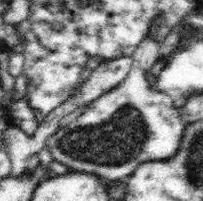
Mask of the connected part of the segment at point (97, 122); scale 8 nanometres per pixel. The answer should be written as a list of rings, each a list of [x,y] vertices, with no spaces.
[[[159,17],[150,23],[150,33],[142,43],[138,43],[126,79],[89,103],[81,115],[48,137],[46,147],[54,160],[73,171],[117,181],[126,179],[140,163],[166,161],[180,150],[187,123],[180,117],[179,108],[172,100],[154,90],[148,81],[148,71],[162,58],[158,53],[160,41],[155,39],[155,31],[160,24],[164,23]]]

